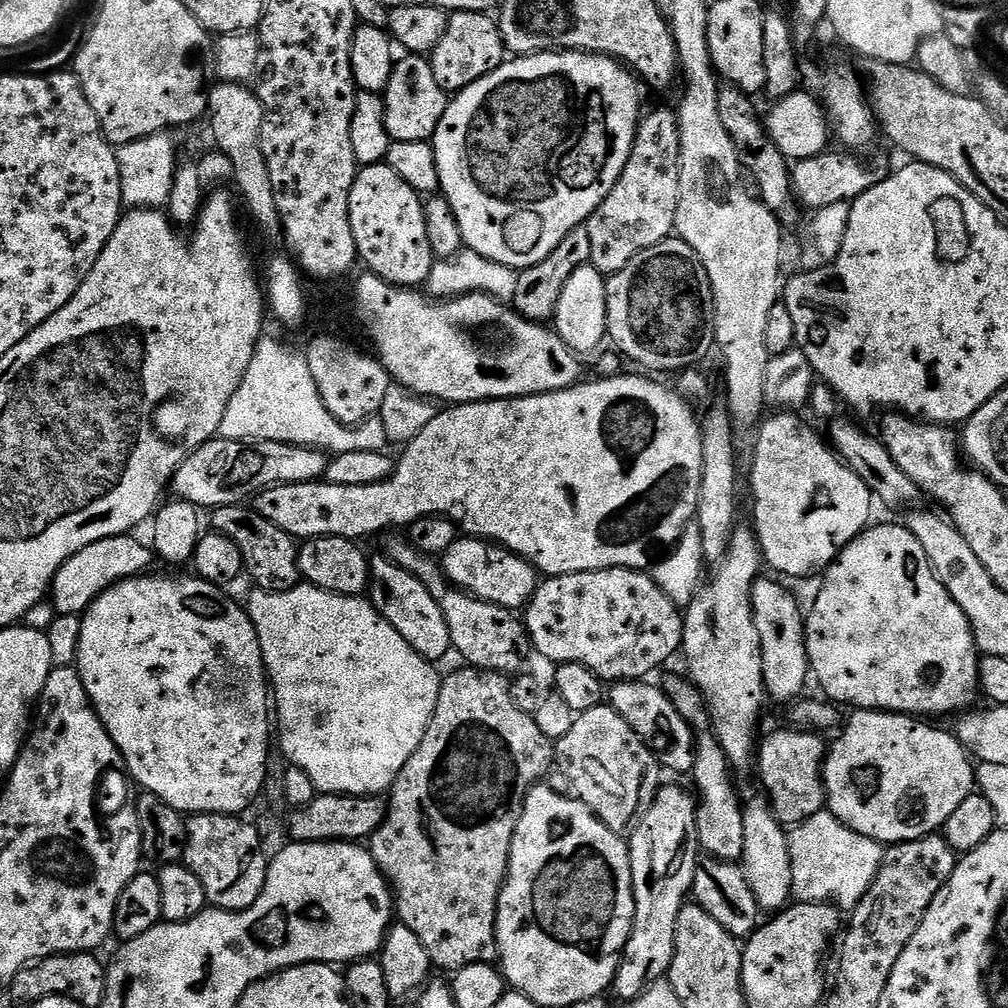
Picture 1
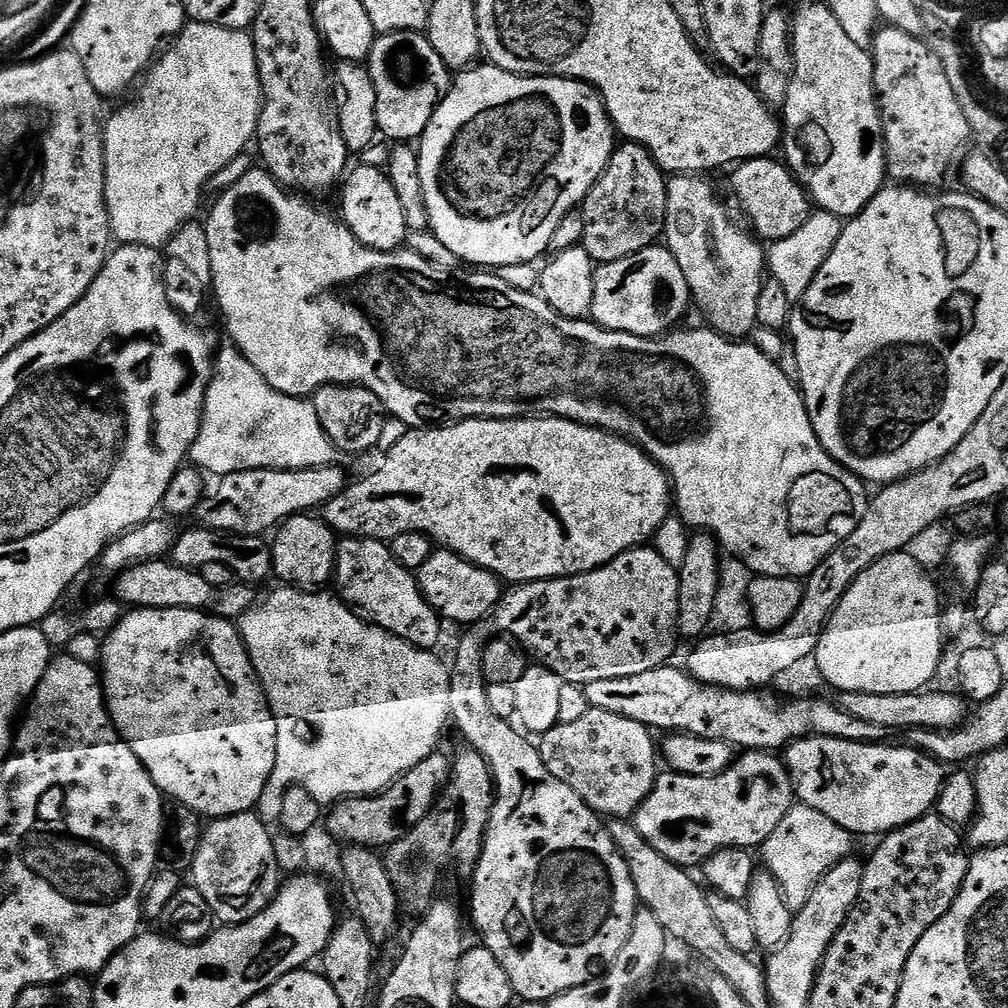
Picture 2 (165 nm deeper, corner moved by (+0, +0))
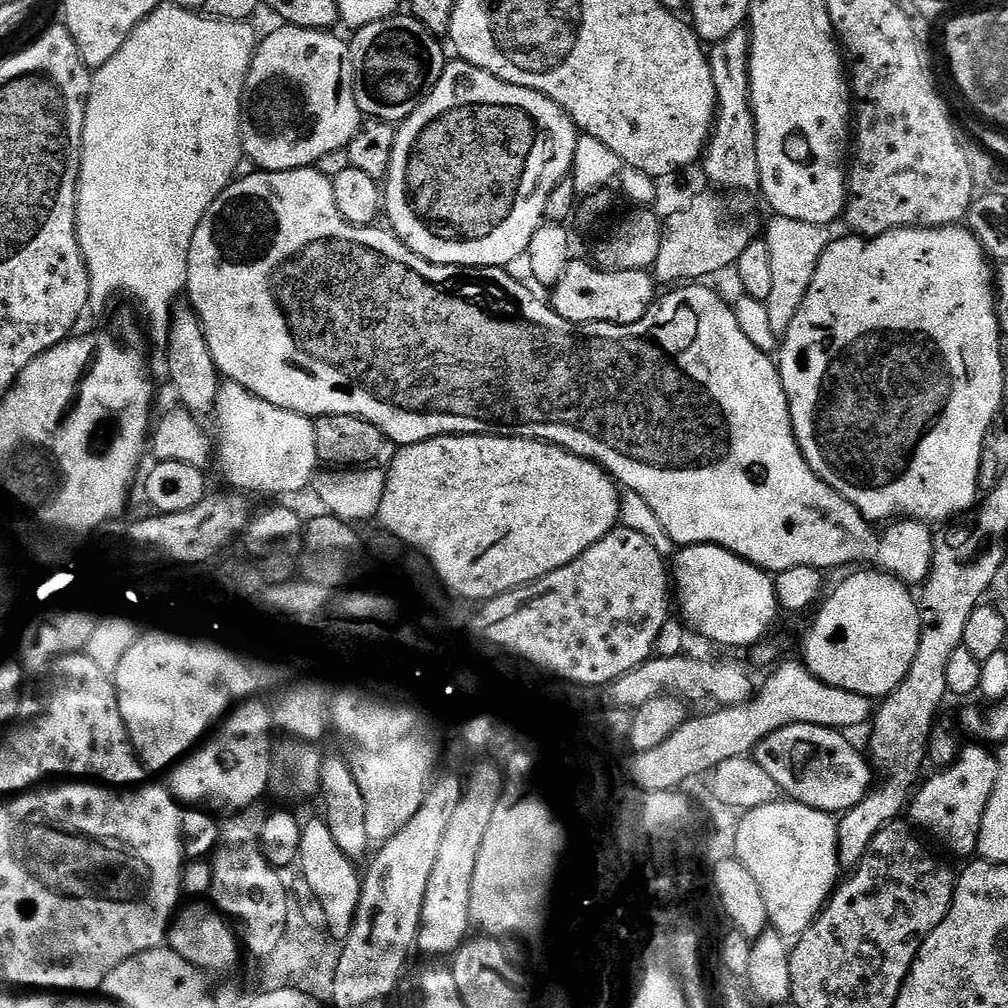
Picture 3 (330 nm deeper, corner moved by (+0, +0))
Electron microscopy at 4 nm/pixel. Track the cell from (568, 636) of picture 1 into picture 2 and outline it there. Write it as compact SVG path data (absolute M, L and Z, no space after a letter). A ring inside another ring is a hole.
M641 546L631 548L593 572L509 587L501 595L490 619L481 620L465 631L468 633L457 642L456 653L450 659L448 715L451 723L456 723L457 730L468 739L467 747L475 750L491 768L494 781L492 813L480 861L470 876L472 920L484 939L481 940L483 947L498 958L502 970L506 970L506 978L510 978L513 993L521 1001L547 1002L566 990L574 990L574 986L589 984L603 976L630 938L638 897L630 870L616 849L605 821L586 806L566 782L554 778L554 774L546 770L540 749L531 739L520 740L521 733L512 732L511 723L497 722L494 718L486 702L482 670L484 647L494 634L511 638L567 684L583 686L602 678L646 674L646 670L665 667L676 648L679 581L677 565L666 562L655 547Z

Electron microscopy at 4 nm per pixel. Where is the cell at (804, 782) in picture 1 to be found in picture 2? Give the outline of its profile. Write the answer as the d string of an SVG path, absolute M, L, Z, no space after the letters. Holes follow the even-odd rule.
M748 750L737 755L732 765L722 770L722 774L683 776L681 772L671 770L665 773L665 776L664 773L657 775L656 787L638 813L639 830L646 842L658 850L658 854L681 866L703 865L709 856L723 848L759 849L797 803L796 788L792 784L788 767L779 755L768 750Z

